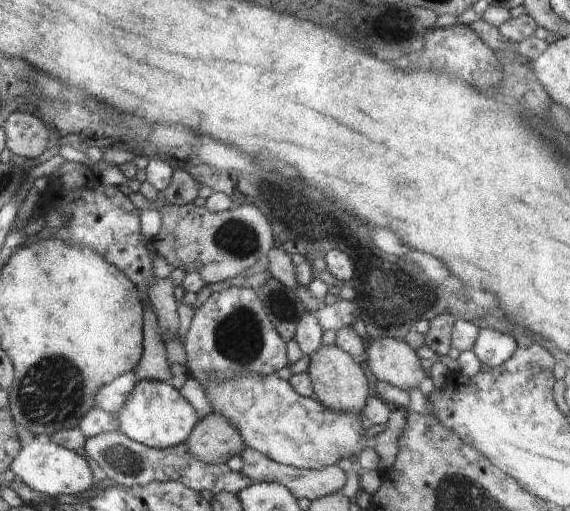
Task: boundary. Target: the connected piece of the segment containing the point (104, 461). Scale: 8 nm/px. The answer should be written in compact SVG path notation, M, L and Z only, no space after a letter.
M117 430L87 438L84 448L86 454L101 467L106 477L122 487L144 486L155 480L160 482L175 480L198 492L207 489L214 494L219 492L238 494L253 483L242 471L234 472L227 464L209 465L197 461L190 456L184 444L169 449L152 448L129 439Z

